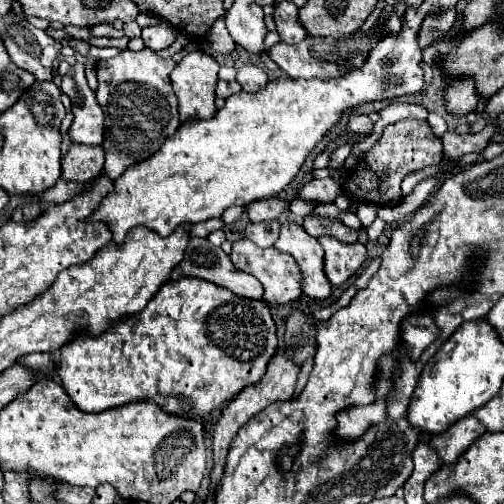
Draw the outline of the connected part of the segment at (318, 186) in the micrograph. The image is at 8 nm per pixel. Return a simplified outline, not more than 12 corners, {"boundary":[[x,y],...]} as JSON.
{"boundary":[[333,177],[309,181],[299,191],[303,201],[333,203],[341,187]]}

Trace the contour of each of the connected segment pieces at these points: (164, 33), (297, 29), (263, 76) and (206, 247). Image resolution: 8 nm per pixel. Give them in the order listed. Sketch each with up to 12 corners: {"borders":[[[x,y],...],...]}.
{"borders":[[[171,25],[143,29],[145,47],[167,49],[177,31]],[[293,1],[275,5],[273,19],[285,43],[307,37]],[[245,65],[237,81],[247,93],[269,83],[269,75],[255,65]],[[191,239],[181,277],[199,277],[239,297],[263,299],[263,285],[237,271],[207,239]]]}

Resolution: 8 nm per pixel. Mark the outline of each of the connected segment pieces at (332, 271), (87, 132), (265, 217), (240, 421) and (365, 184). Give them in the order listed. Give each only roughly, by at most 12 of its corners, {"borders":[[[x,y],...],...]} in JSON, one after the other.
{"borders":[[[321,237],[325,273],[337,287],[367,261],[361,243]],[[81,63],[61,79],[69,95],[69,137],[81,145],[103,143],[103,111]],[[269,197],[247,205],[253,223],[279,219],[289,201]],[[273,355],[263,379],[243,389],[215,425],[209,501],[237,431],[295,393],[301,365]],[[405,119],[345,173],[355,201],[393,207],[403,177],[443,159],[429,123]]]}

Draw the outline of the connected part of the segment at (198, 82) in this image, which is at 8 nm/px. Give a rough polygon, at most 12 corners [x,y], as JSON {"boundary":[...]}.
{"boundary":[[187,53],[171,71],[181,121],[215,115],[219,63]]}

